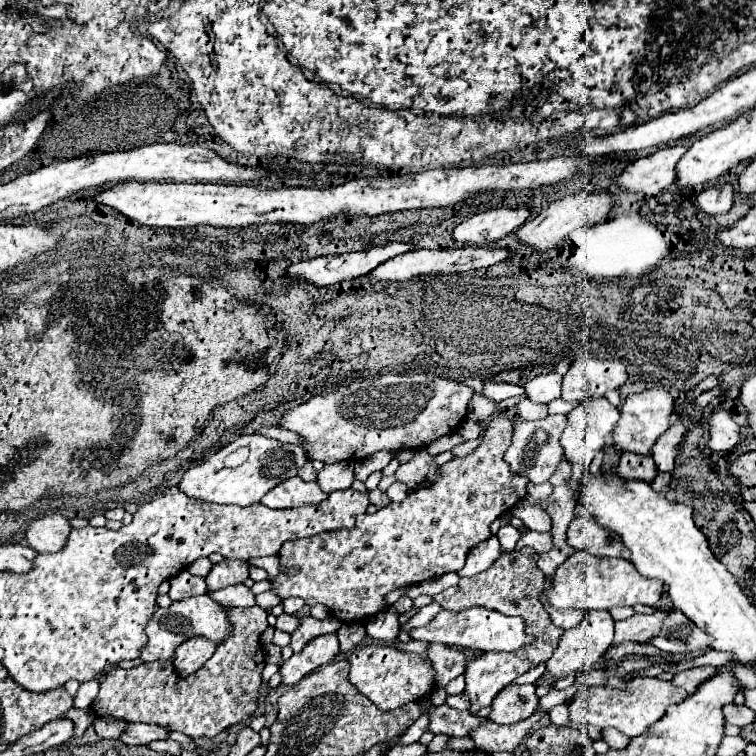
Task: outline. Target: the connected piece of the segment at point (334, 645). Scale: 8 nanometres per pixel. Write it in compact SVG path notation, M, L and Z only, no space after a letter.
M325 634L325 636L313 638L299 654L293 654L281 666L283 684L287 684L287 686L297 684L303 676L313 672L315 668L329 664L337 654L339 654L337 634Z

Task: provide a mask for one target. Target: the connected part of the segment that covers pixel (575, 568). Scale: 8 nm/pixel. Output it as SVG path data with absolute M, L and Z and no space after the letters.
M585 550L573 552L553 576L553 586L547 600L553 608L577 608L577 610L609 610L613 606L655 606L663 594L663 584L659 580L641 578L637 570L625 558L597 558Z

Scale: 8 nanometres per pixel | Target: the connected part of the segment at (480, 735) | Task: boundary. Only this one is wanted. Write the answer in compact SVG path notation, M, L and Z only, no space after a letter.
M533 714L529 720L513 726L497 726L493 722L481 722L477 728L469 732L469 736L475 740L475 746L479 750L485 750L487 754L513 752L539 718L541 714Z

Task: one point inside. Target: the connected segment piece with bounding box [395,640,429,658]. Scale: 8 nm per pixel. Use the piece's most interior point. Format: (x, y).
(418, 646)

